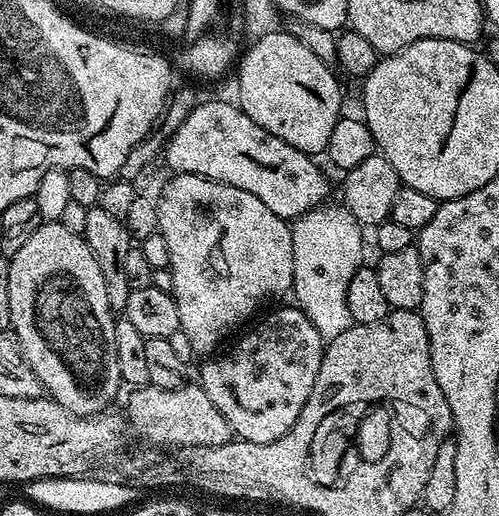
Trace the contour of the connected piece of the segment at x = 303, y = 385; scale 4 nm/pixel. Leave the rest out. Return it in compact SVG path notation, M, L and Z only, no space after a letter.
M291 308L274 310L229 353L209 356L200 369L200 388L210 395L239 440L274 443L274 439L282 439L294 427L306 399L310 399L310 391L314 391L326 339L301 309Z

